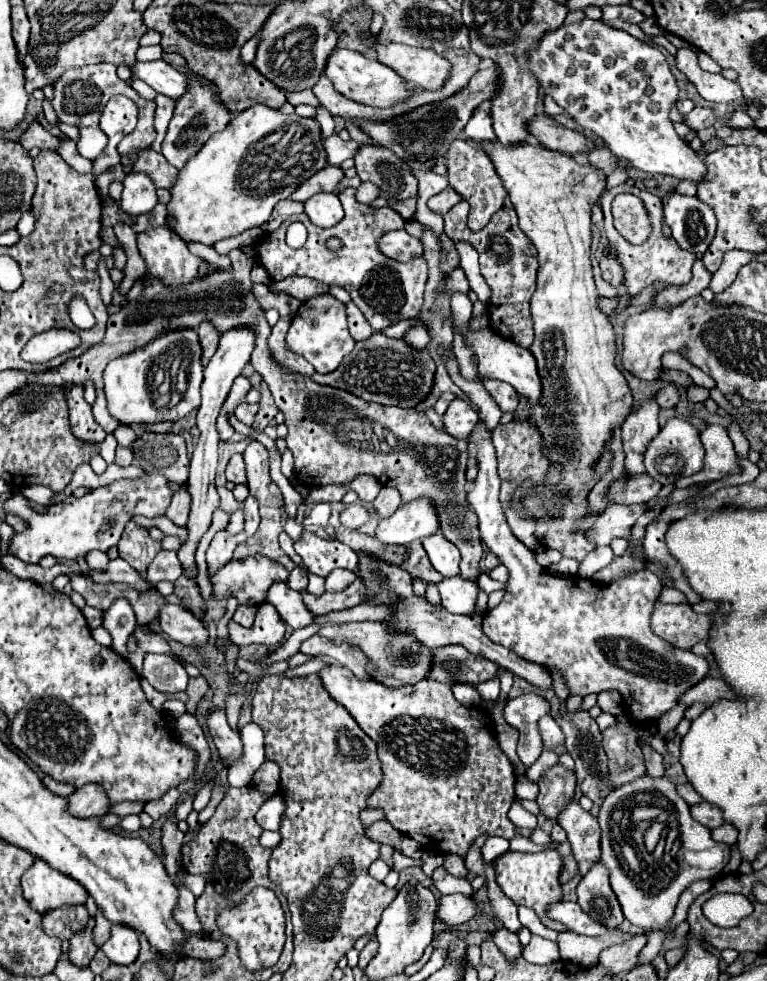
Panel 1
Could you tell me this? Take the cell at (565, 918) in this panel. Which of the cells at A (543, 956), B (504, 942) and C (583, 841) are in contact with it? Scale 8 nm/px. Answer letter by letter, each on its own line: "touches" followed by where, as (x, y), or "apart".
A: apart
B: apart
C: apart

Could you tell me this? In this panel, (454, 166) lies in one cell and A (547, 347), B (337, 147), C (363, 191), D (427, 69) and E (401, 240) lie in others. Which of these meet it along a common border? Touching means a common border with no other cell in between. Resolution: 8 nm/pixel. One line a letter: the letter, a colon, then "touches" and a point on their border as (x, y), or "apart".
A: touches (493, 166)
B: apart
C: apart
D: apart
E: apart

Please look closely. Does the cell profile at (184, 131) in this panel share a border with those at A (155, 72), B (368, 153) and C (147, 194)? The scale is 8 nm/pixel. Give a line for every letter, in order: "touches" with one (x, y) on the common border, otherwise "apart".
A: touches (186, 87)
B: apart
C: apart

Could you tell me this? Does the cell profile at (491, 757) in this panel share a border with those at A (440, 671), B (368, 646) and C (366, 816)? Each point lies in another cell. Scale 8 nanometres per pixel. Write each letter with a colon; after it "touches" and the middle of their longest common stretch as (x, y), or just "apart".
A: touches (439, 680)
B: touches (399, 686)
C: touches (379, 809)

